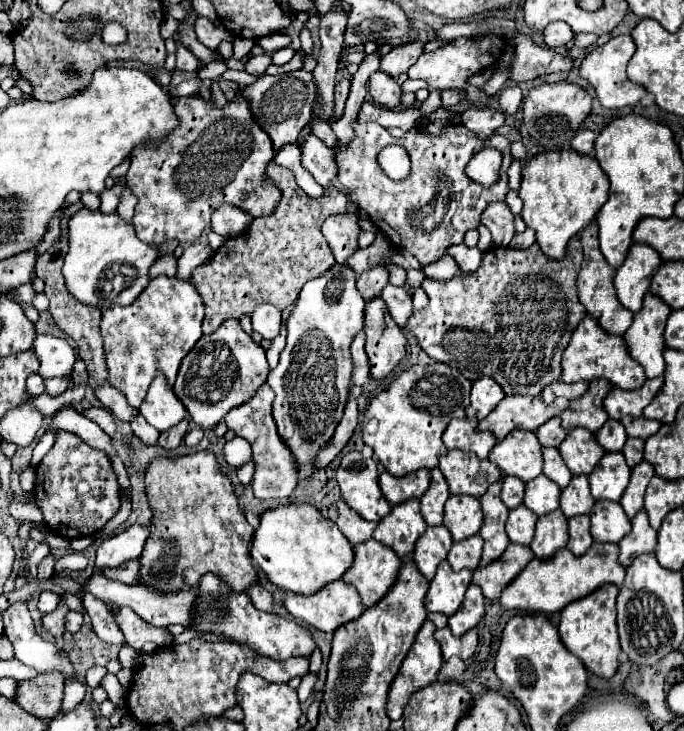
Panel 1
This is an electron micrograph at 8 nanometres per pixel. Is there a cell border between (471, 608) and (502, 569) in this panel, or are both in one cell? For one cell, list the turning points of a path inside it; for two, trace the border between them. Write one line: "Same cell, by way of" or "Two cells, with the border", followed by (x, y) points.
Two cells, with the border (472, 583), (476, 584), (477, 586), (480, 586), (483, 596), (485, 596), (487, 600)

